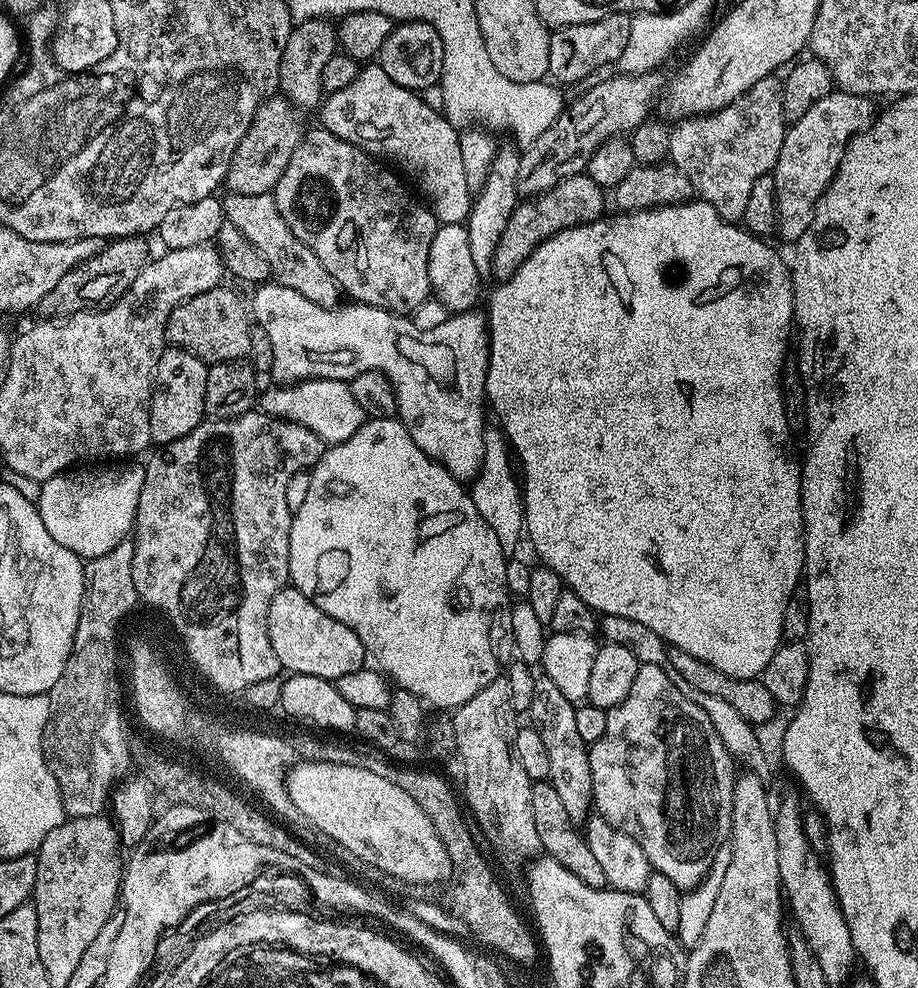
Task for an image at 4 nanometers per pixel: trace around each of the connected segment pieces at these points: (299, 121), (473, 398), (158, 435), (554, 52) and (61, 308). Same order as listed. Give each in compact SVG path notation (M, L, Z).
M273 94L264 101L232 156L224 179L228 192L269 194L275 189L278 178L282 178L282 170L290 166L290 158L304 137L306 123L300 116L303 116L301 109L292 105L283 94Z
M265 282L255 289L256 292L252 296L252 304L250 300L250 316L253 321L262 330L266 330L266 334L270 338L270 346L274 350L274 366L270 373L271 379L277 385L295 384L304 380L342 380L351 381L353 375L358 372L380 372L392 384L392 393L396 395L396 407L398 409L398 419L400 423L406 426L406 430L410 434L410 438L414 438L414 442L425 454L432 460L437 460L443 468L450 470L450 474L455 480L461 482L470 482L480 473L482 466L482 458L484 457L484 430L486 421L484 421L484 412L486 413L486 397L484 387L488 381L488 366L490 357L488 357L488 328L484 325L484 320L479 316L479 311L469 310L467 312L457 311L455 314L449 315L446 322L442 322L442 326L434 326L434 330L418 330L413 326L411 319L407 315L399 312L391 312L390 310L382 310L378 306L370 306L369 304L357 304L355 302L341 302L335 308L327 308L326 306L318 306L314 302L310 302L310 298L302 298L302 294L298 294L294 290L286 290L286 286L275 282Z
M165 347L162 358L158 358L156 381L152 383L150 410L150 434L152 444L163 446L186 438L205 419L204 399L206 398L206 374L209 365L181 348Z
M615 12L594 22L555 29L550 35L548 76L560 86L583 85L587 76L595 77L599 68L604 68L607 64L615 65L622 58L622 50L626 50L626 41L630 38L631 25L632 16L629 13Z
M122 236L105 243L100 253L59 279L54 290L40 300L39 315L44 318L59 318L109 308L115 300L122 298L122 294L126 294L126 290L134 286L134 278L138 278L138 274L142 274L142 270L148 265L150 253L146 241L144 236Z

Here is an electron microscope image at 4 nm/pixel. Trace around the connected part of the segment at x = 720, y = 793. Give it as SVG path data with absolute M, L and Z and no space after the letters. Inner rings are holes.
M641 664L638 674L634 674L634 686L630 686L630 694L626 694L626 698L622 698L622 702L618 706L607 709L607 714L606 734L602 734L602 738L598 738L598 742L591 744L588 749L590 770L593 774L592 802L595 811L603 820L610 822L610 826L630 834L630 838L634 838L634 842L638 842L638 846L642 846L653 869L666 874L666 878L670 878L670 882L674 882L674 886L678 886L681 890L697 888L705 874L713 871L712 863L715 862L716 855L719 852L721 855L722 845L732 834L732 799L738 775L737 769L732 769L733 757L727 752L722 740L715 733L714 726L711 725L705 710L686 698L686 695L682 694L682 691L675 685L673 677L658 665Z

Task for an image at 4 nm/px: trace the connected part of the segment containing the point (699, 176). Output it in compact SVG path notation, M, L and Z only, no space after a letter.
M771 75L754 82L754 86L746 90L746 94L742 94L717 112L707 112L705 116L685 116L683 120L677 120L671 125L668 151L671 163L675 164L678 170L682 170L686 178L690 178L693 193L710 206L714 206L714 210L718 210L724 220L743 221L746 201L750 199L750 189L754 187L754 182L769 175L778 162L786 121L782 110L784 85L776 79L775 75Z

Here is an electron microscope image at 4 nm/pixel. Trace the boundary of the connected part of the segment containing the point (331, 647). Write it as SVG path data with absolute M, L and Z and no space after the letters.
M286 586L274 594L268 615L270 646L278 654L278 662L285 673L301 676L310 674L314 678L335 681L342 674L354 674L354 670L365 667L366 653L358 634L350 626L342 626L338 618L330 618L306 594L297 588Z

